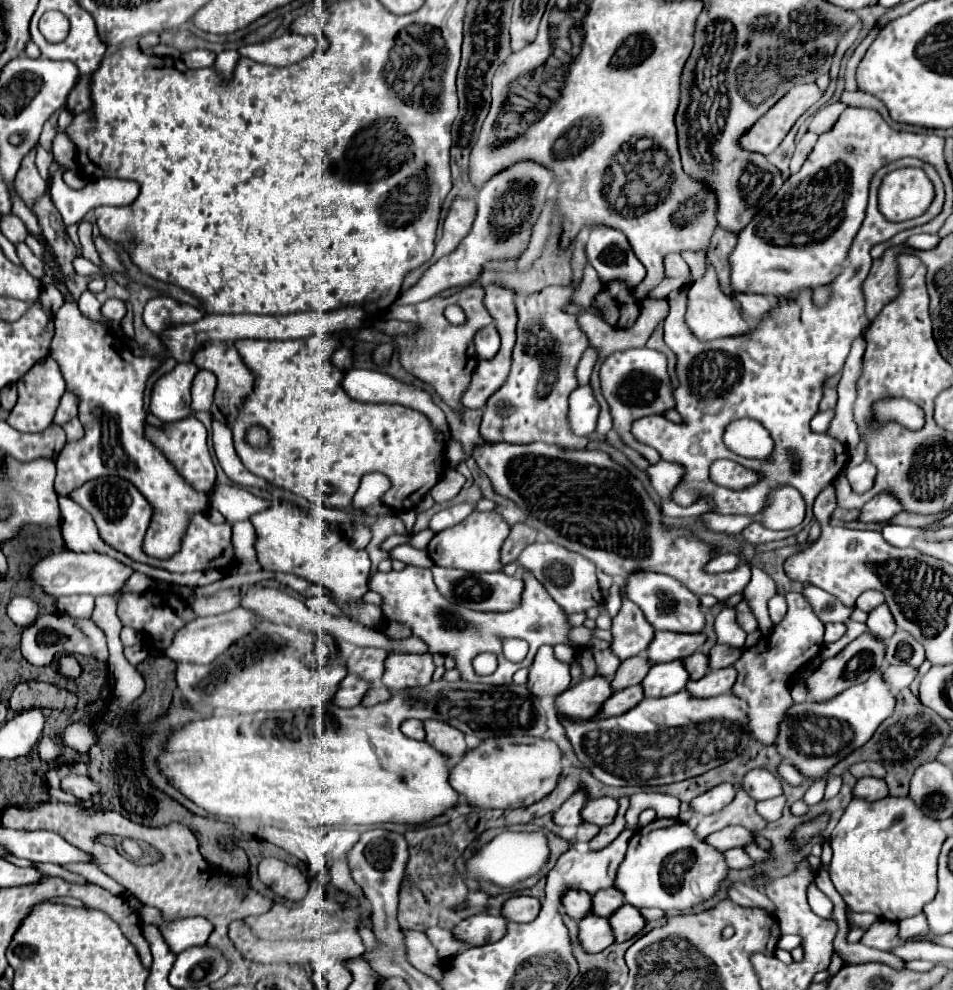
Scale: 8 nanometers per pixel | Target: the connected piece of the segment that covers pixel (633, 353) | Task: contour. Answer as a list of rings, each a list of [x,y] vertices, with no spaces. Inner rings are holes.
[[[627,349],[621,353],[613,353],[605,359],[605,363],[601,367],[601,387],[603,387],[605,399],[611,407],[613,427],[617,429],[617,433],[623,437],[623,441],[629,447],[633,447],[641,455],[645,455],[651,464],[657,463],[661,459],[661,455],[653,447],[641,445],[633,437],[631,425],[635,419],[641,419],[645,415],[661,415],[675,407],[675,401],[673,401],[675,387],[671,383],[671,375],[667,369],[667,357],[653,349]]]

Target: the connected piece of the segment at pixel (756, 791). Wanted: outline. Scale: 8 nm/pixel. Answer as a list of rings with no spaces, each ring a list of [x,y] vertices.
[[[757,767],[743,777],[741,787],[757,801],[773,799],[783,793],[783,779],[765,767]]]

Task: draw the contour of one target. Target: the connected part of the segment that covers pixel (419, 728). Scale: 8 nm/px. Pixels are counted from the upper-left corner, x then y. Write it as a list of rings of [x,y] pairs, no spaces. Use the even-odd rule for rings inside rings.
[[[417,719],[403,721],[401,731],[403,731],[407,737],[411,737],[411,739],[425,739],[425,729],[423,729],[423,723],[421,723],[421,721],[417,721]]]

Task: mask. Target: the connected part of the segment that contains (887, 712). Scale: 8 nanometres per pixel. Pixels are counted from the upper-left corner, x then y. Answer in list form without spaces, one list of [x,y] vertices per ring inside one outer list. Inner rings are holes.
[[[881,673],[871,675],[865,683],[855,685],[847,689],[845,693],[837,695],[835,699],[827,703],[813,703],[813,723],[809,723],[809,701],[807,703],[795,703],[789,709],[789,721],[781,725],[779,737],[777,737],[777,749],[785,759],[793,759],[793,755],[801,755],[801,773],[805,773],[809,779],[813,779],[813,785],[805,793],[803,801],[807,805],[815,805],[823,799],[825,783],[827,783],[827,771],[841,759],[845,759],[849,753],[853,753],[857,747],[863,747],[875,729],[893,715],[895,709],[895,693],[885,683]]]

